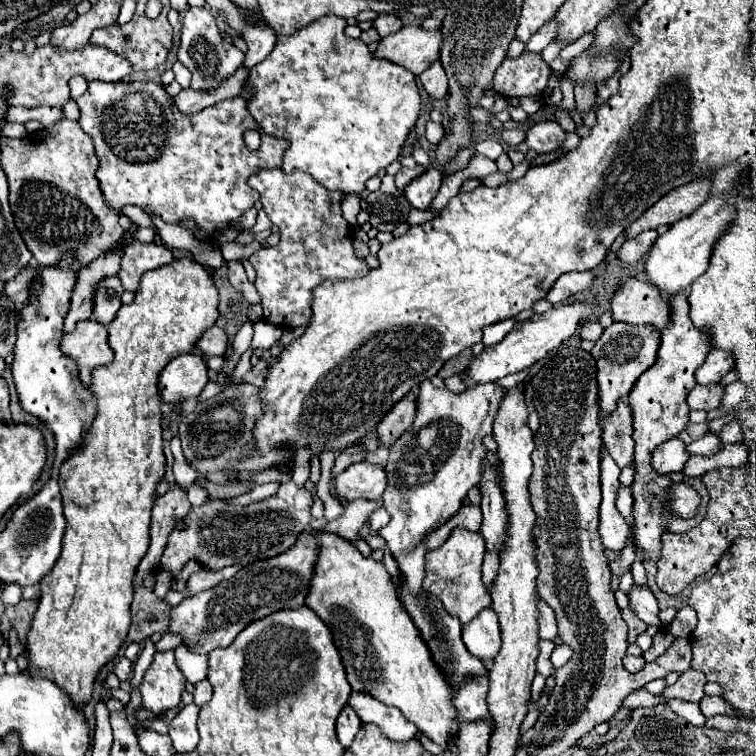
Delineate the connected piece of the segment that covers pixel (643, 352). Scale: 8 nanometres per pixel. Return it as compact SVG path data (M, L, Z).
M612 323L608 329L604 329L602 337L596 341L590 355L596 359L596 381L598 381L598 407L600 407L600 419L606 419L614 409L616 403L626 397L636 379L656 361L656 351L660 345L660 335L656 333L656 327L634 327L628 323Z

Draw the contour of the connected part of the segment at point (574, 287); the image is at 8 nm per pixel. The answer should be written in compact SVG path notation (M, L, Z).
M564 273L556 279L556 283L552 285L552 289L546 295L546 301L552 305L560 305L564 303L570 295L584 291L586 287L590 287L592 283L592 273Z

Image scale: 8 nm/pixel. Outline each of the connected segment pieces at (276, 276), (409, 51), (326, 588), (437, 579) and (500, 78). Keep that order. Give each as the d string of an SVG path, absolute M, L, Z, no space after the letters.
M260 169L248 179L248 185L260 193L260 201L264 205L266 215L270 221L278 227L280 241L276 247L262 247L258 253L250 257L250 263L256 271L256 289L262 297L264 307L264 319L272 325L290 329L290 327L302 327L310 319L310 301L312 301L312 289L322 283L324 279L354 279L364 277L368 273L368 263L354 255L352 251L352 233L348 223L342 217L340 203L344 199L342 191L328 191L320 187L312 177L308 177L304 171L292 171L284 173L284 169Z
M406 25L398 33L384 37L374 55L402 65L414 75L424 73L434 61L440 59L442 47L440 29L424 29L420 25Z
M322 533L318 535L318 541L320 541L320 555L314 569L314 579L310 585L306 605L332 631L332 639L342 657L342 665L346 669L346 677L352 691L366 693L386 705L398 707L402 715L410 723L414 723L418 731L424 733L430 741L438 745L452 745L456 739L456 729L454 729L456 709L454 709L452 689L448 687L448 679L444 679L444 675L436 671L436 665L432 663L432 655L428 655L428 649L420 639L420 631L416 631L416 625L412 623L412 619L408 619L404 607L400 607L400 599L396 595L388 571L384 569L382 563L374 561L372 557L362 557L352 543L340 539L338 535Z
M456 527L442 547L428 551L424 591L436 595L450 615L456 615L462 625L472 621L482 609L490 607L490 593L482 581L482 557L484 557L484 537L472 533L464 527Z
M524 53L516 61L504 61L494 75L494 89L506 97L542 95L552 69L538 53Z

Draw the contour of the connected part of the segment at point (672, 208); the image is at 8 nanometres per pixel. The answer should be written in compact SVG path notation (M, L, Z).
M700 177L686 183L684 187L678 187L676 191L670 191L626 229L628 237L636 237L646 229L658 229L660 225L672 225L688 217L700 203L704 203L710 193L710 187L712 179Z

